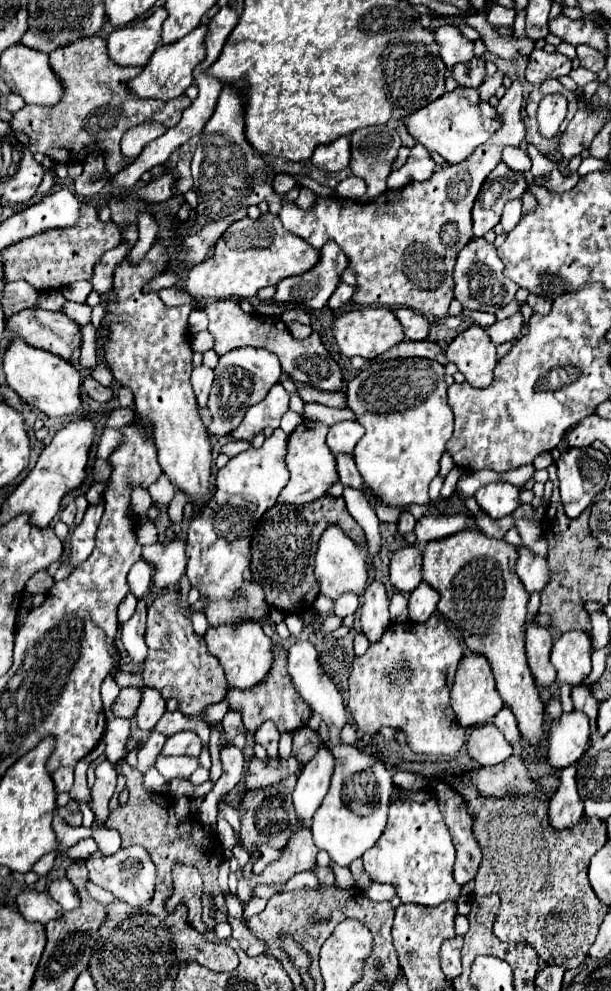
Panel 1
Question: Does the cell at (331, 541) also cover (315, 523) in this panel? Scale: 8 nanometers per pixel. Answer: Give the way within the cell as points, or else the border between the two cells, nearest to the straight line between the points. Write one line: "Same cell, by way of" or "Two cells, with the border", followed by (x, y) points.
Two cells, with the border (316, 554), (321, 536), (330, 525), (339, 525), (344, 530), (344, 533), (350, 537)

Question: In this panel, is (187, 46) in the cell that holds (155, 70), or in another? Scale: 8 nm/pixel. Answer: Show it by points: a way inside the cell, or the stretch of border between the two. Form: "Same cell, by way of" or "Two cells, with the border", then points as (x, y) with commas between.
Same cell, by way of (179, 49)

